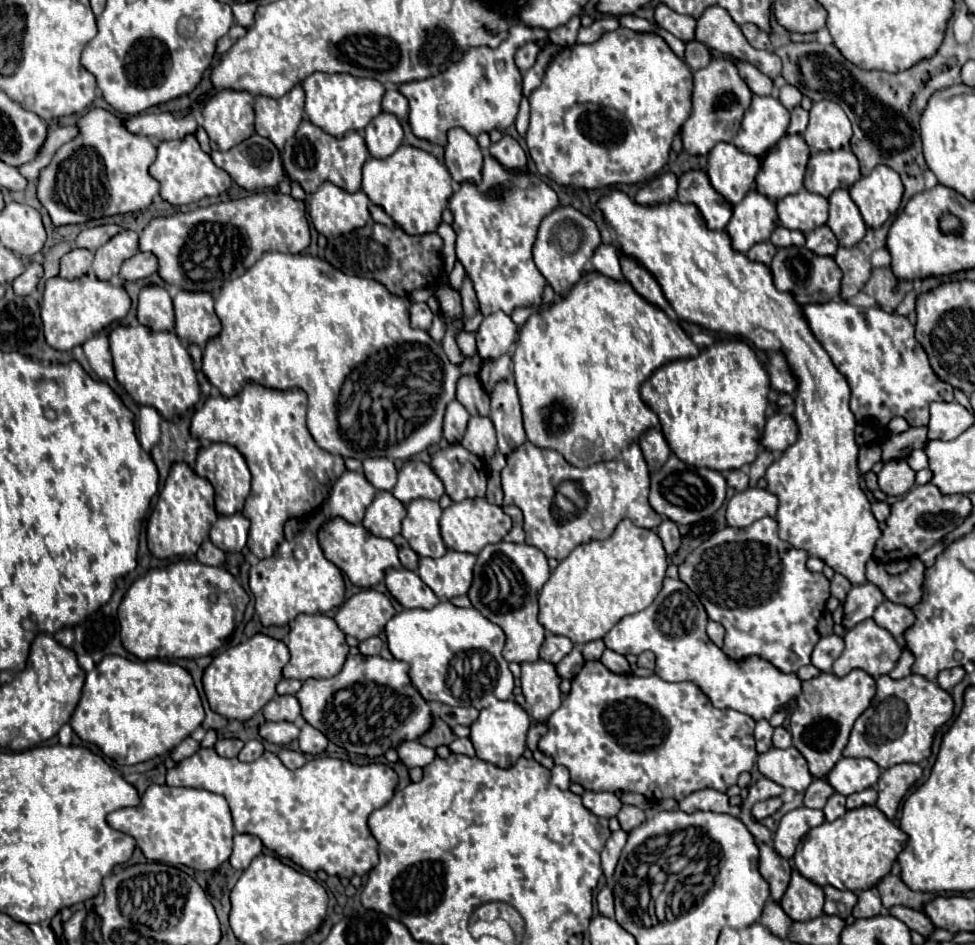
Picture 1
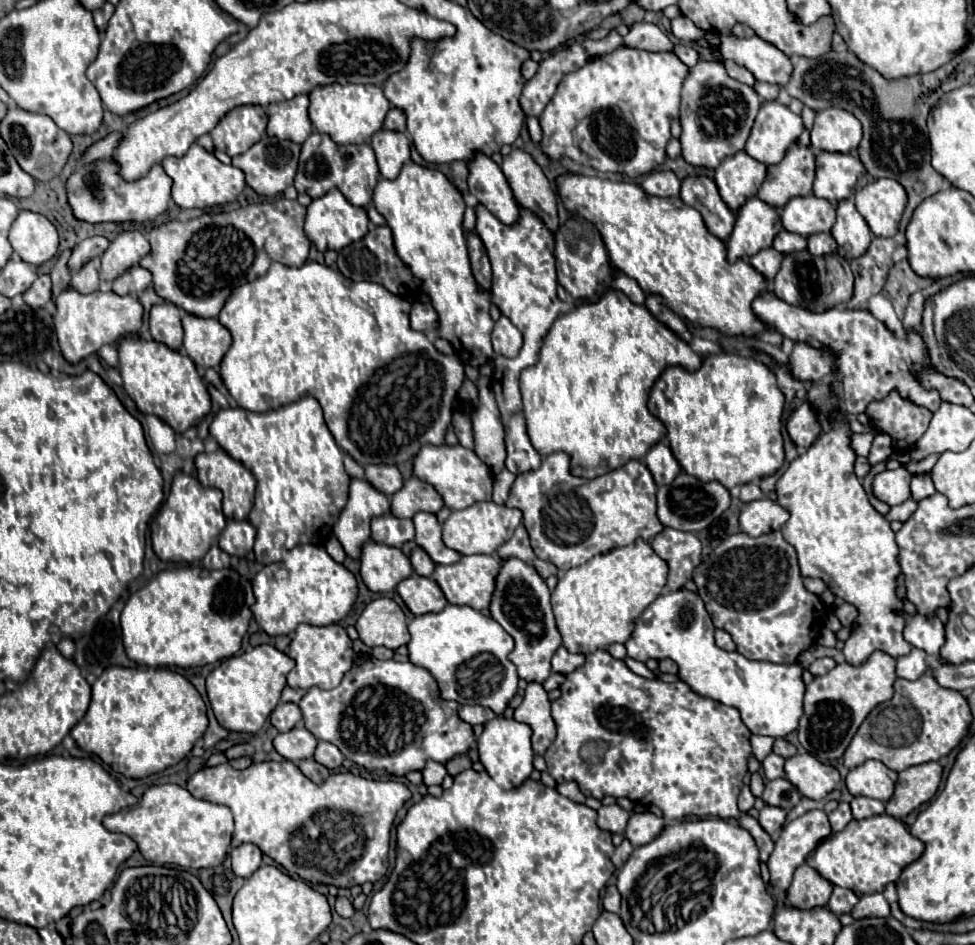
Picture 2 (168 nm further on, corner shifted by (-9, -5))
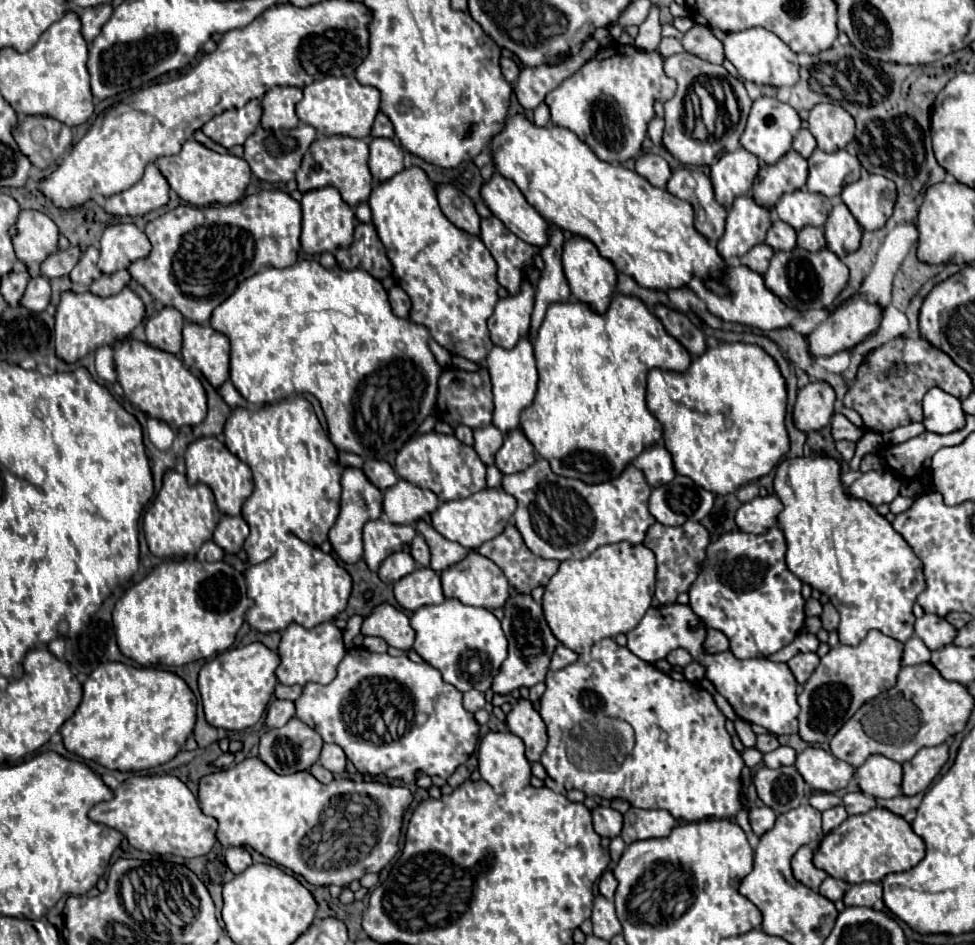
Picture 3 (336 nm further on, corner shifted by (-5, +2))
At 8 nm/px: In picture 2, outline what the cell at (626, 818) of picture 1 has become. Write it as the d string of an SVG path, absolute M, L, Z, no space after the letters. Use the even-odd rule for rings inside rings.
M641 812L641 814L633 814L629 818L625 836L633 846L643 846L647 842L651 842L651 838L655 838L655 834L659 834L659 830L665 826L665 820L651 814L651 812Z

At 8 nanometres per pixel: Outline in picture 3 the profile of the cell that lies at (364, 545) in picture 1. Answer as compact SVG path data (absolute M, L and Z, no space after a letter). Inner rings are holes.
M399 551L399 553L389 555L389 557L381 563L381 567L379 567L377 573L379 573L379 579L381 579L383 583L395 583L395 581L399 581L401 577L413 573L415 569L417 569L417 563L413 561L413 557L411 557L409 553L405 553L405 551Z

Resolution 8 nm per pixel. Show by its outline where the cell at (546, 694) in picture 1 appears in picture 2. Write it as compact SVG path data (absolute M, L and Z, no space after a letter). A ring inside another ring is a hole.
M529 682L523 702L515 708L513 718L531 726L531 744L537 754L545 754L547 746L555 740L555 722L551 718L551 700L543 684Z

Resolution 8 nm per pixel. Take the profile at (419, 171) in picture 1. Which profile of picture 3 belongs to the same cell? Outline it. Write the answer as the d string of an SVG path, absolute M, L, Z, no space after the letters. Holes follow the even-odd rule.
M419 167L405 169L395 177L391 177L387 183L375 183L371 191L369 207L373 213L373 225L377 229L377 235L385 245L385 253L391 261L393 279L411 299L409 321L427 327L431 337L441 347L445 347L451 355L465 357L473 363L483 363L487 353L493 347L489 339L487 319L491 317L493 307L499 299L497 265L489 255L487 247L483 245L483 241L475 235L465 235L465 231L455 227L441 213L439 203L435 199L435 187L431 185L425 171Z

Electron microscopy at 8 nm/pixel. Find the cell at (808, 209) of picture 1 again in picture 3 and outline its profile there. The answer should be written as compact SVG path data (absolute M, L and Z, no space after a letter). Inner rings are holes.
M807 189L787 193L777 203L779 219L789 223L795 231L807 225L823 227L831 209L833 209L833 203L825 195L809 193Z

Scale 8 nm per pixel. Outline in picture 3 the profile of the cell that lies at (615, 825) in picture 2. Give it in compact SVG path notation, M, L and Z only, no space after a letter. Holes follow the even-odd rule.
M597 807L593 811L593 827L601 837L617 837L621 833L623 815L611 807Z

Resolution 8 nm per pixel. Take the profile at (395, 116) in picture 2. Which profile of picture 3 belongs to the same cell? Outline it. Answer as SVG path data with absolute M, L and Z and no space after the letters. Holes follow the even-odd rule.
M377 113L375 123L373 123L373 129L371 129L371 137L383 137L383 139L393 139L395 137L393 127L391 127L391 121L387 119L387 115Z

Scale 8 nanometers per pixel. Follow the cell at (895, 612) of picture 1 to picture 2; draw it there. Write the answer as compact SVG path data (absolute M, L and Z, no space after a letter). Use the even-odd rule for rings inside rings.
M913 616L905 628L903 628L903 638L915 646L925 650L927 654L937 656L939 648L945 642L945 630L943 630L943 622L937 616Z

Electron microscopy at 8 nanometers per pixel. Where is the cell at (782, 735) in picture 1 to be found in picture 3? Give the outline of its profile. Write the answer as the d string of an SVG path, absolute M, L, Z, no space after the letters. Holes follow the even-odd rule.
M757 735L757 743L755 743L755 749L759 749L761 753L769 753L769 751L775 751L779 747L779 741L777 737L773 735Z

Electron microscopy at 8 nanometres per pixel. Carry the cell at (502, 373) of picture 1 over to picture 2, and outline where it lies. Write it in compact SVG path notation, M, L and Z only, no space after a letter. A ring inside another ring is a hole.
M477 204L477 226L475 232L481 238L489 262L493 266L493 286L491 286L491 304L495 304L503 316L507 316L525 336L525 344L521 352L503 362L495 362L495 370L491 376L491 388L501 412L503 422L511 414L517 414L523 410L521 402L521 390L519 390L519 374L535 364L539 342L543 340L543 334L547 334L551 322L565 312L565 304L557 298L557 274L555 274L555 258L553 258L553 236L549 228L543 224L543 220L523 208L519 214L519 220L511 226L503 224L495 214L491 214L483 204Z

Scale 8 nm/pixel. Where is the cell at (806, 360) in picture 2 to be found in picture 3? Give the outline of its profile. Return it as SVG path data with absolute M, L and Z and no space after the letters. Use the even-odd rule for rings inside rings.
M859 295L851 297L849 301L843 303L835 313L831 313L807 339L809 339L809 351L813 357L823 357L823 355L833 355L845 349L855 347L857 343L865 341L871 333L875 333L881 325L883 319L883 309L879 303L869 303L867 299L861 299Z

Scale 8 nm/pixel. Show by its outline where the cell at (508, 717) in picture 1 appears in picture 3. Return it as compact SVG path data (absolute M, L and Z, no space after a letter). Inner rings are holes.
M491 731L481 739L479 751L479 773L495 793L515 793L529 785L531 765L525 759L523 741L509 733Z

